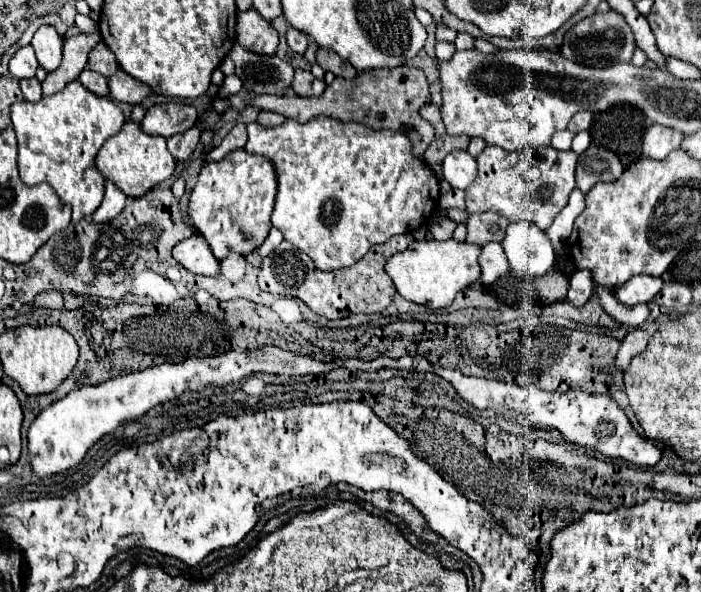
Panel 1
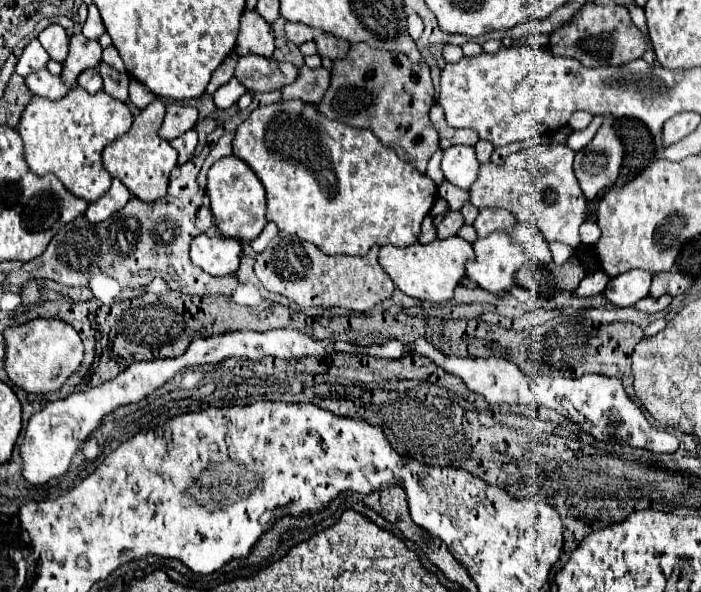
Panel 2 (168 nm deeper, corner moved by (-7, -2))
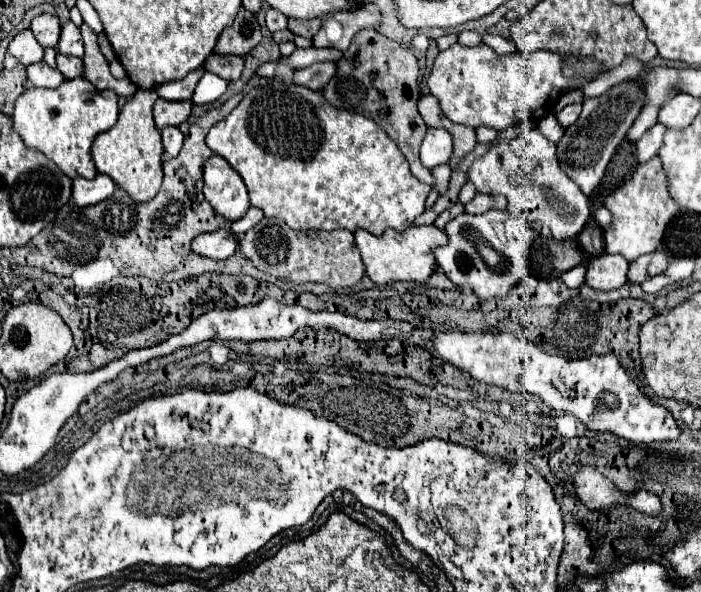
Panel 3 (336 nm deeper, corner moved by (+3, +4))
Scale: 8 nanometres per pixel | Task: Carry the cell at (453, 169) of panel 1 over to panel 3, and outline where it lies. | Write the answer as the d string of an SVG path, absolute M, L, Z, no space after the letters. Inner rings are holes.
M428 128L420 144L420 160L426 168L446 164L452 156L452 136L440 128Z

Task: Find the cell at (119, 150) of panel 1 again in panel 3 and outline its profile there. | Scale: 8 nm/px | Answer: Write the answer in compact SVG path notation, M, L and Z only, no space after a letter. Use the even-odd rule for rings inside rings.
M138 90L122 106L118 124L106 132L100 132L92 144L92 158L100 174L108 174L120 188L124 188L136 202L148 202L162 184L162 140L160 130L152 118L152 104L156 100L154 90Z

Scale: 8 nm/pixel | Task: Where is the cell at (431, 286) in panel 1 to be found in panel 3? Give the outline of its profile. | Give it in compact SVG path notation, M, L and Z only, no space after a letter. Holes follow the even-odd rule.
M410 224L402 232L388 228L382 236L372 236L366 230L356 230L354 244L362 256L366 276L372 282L382 284L382 286L392 280L426 282L436 266L436 260L432 258L432 248L444 244L444 232L438 230L436 226L416 226L416 224Z

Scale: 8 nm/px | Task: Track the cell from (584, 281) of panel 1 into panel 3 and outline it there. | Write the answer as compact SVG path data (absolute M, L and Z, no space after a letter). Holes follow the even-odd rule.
M576 266L576 268L568 270L568 272L564 272L562 280L566 282L566 286L578 288L580 284L584 284L584 274L586 274L586 268L584 266Z

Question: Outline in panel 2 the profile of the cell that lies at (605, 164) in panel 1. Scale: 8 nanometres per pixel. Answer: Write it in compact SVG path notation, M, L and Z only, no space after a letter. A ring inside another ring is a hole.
M602 124L594 140L576 152L574 172L586 200L594 200L604 188L612 186L622 168L624 148L610 124Z

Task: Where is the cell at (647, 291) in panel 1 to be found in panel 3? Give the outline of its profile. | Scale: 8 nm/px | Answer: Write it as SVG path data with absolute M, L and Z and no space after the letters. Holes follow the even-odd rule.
M620 254L594 256L586 266L586 284L596 290L614 290L628 282L628 260Z

